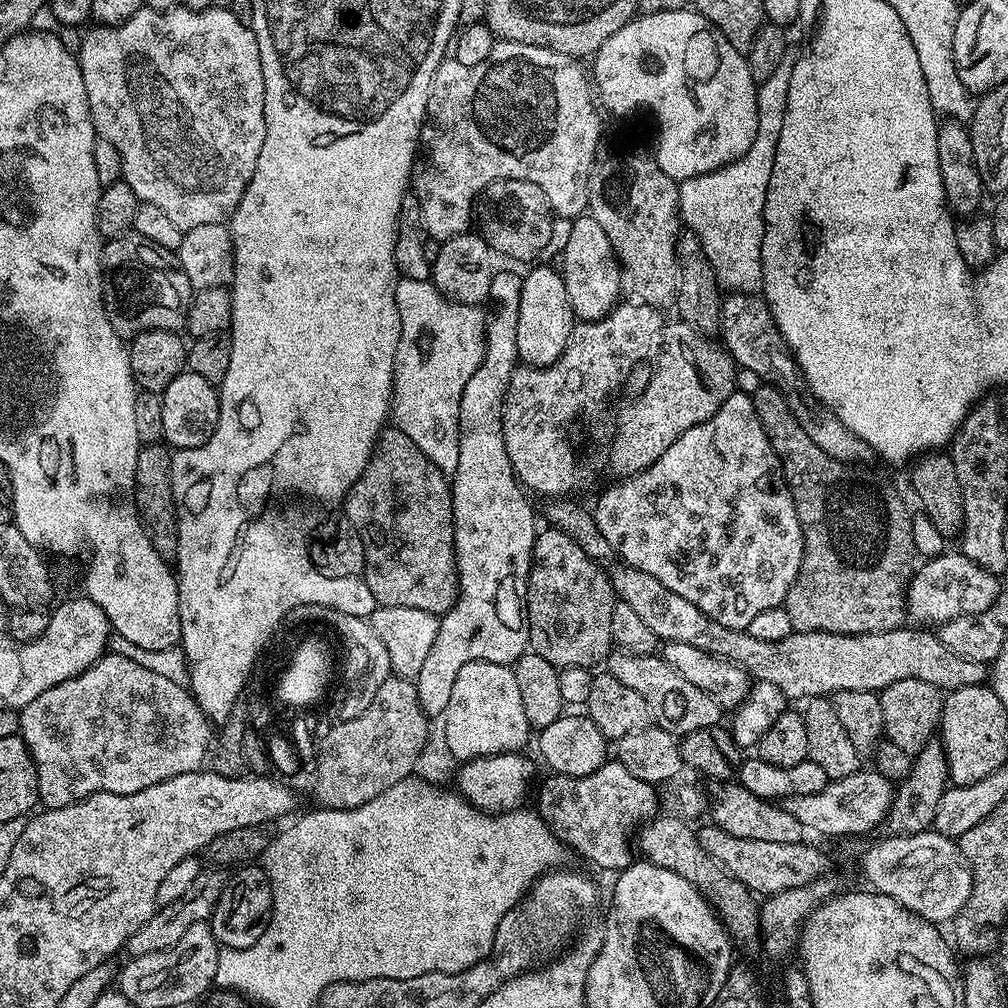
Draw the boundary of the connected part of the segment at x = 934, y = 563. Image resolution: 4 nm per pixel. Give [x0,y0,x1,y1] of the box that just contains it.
[906,550,1002,626]

